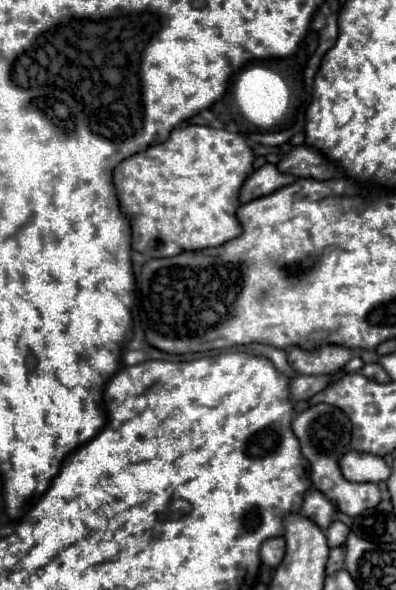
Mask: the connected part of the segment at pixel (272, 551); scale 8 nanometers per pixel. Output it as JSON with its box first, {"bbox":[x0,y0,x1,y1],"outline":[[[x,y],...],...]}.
{"bbox":[260,538,286,568],"outline":[[[270,538],[260,548],[260,558],[270,568],[276,568],[282,562],[284,554],[286,554],[286,542],[284,542],[284,538]]]}

